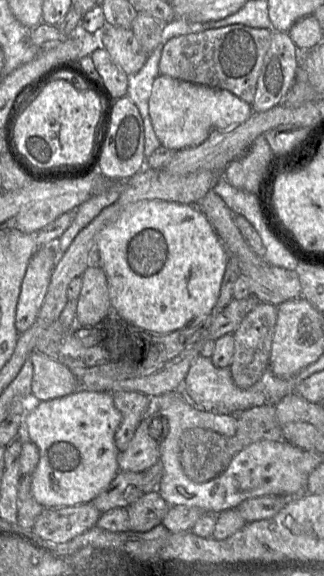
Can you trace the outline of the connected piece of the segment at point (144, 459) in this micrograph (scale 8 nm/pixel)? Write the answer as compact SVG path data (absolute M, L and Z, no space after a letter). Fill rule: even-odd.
M163 416L145 417L137 428L127 449L117 457L119 471L144 472L159 461L160 442L149 434L153 419Z

